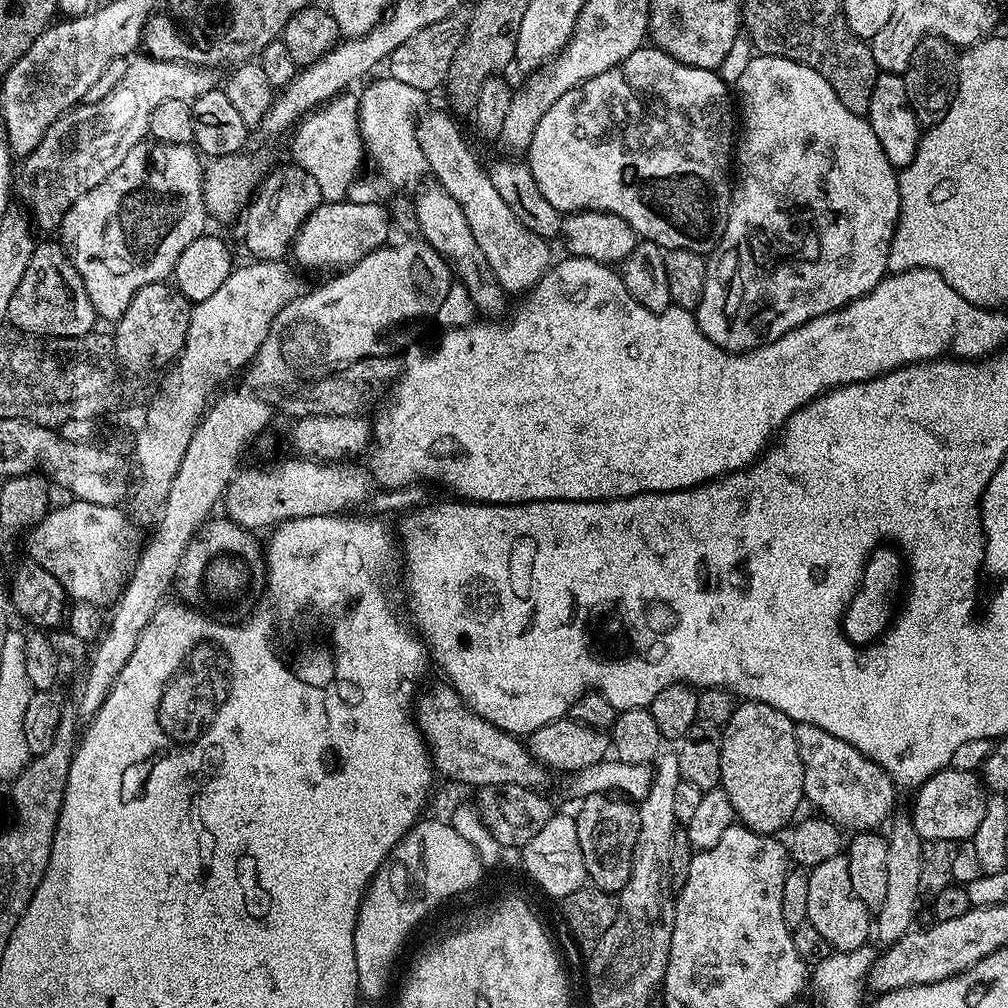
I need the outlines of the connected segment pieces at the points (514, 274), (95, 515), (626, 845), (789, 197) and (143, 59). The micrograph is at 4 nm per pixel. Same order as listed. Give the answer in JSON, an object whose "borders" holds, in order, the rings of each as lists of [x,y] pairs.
{"borders":[[[[447,111],[426,112],[416,121],[416,136],[425,155],[427,171],[436,175],[435,183],[461,206],[466,216],[466,225],[470,226],[470,232],[474,234],[474,242],[478,242],[478,250],[482,250],[500,287],[508,294],[528,293],[554,263],[554,255],[548,249],[549,241],[528,232],[522,222],[514,218],[514,210],[502,202],[487,171],[481,168],[480,172],[479,162],[460,138],[460,130],[455,124],[457,121]]],[[[75,498],[69,499],[69,504],[64,504],[61,508],[53,507],[45,516],[37,523],[32,525],[28,536],[28,556],[27,559],[31,563],[42,566],[50,574],[54,574],[54,578],[58,578],[58,582],[63,586],[65,593],[73,601],[81,600],[82,602],[90,602],[97,606],[105,606],[104,604],[111,605],[113,601],[119,597],[131,571],[132,565],[135,564],[138,557],[138,544],[136,546],[136,528],[130,521],[124,517],[123,507],[120,506],[102,506],[94,502],[86,502],[85,500],[77,500]]],[[[612,794],[585,796],[579,804],[580,809],[574,812],[574,819],[578,826],[578,846],[582,846],[582,862],[586,862],[586,874],[591,887],[619,894],[630,878],[632,859],[636,853],[639,807]]],[[[756,54],[753,55],[750,66],[746,66],[746,71],[742,73],[739,88],[738,108],[739,111],[740,108],[744,111],[744,129],[741,132],[739,129],[738,139],[734,144],[734,183],[730,188],[728,217],[716,249],[707,257],[705,288],[702,290],[700,304],[694,309],[694,315],[696,325],[710,342],[726,352],[743,354],[782,338],[782,334],[822,314],[830,314],[836,308],[845,308],[850,302],[874,290],[874,286],[878,286],[878,282],[889,275],[890,242],[894,238],[894,230],[900,217],[900,178],[890,158],[886,158],[886,153],[882,151],[868,119],[850,114],[850,110],[842,106],[838,94],[830,90],[830,82],[826,82],[826,78],[818,74],[818,70],[785,56]]],[[[136,54],[128,60],[126,74],[122,74],[122,82],[118,82],[118,86],[114,86],[114,90],[110,90],[106,98],[98,98],[96,104],[81,102],[59,116],[46,130],[36,149],[23,157],[21,164],[24,165],[21,168],[19,165],[18,168],[18,192],[20,188],[20,196],[28,203],[27,211],[35,227],[59,229],[60,220],[72,203],[82,198],[86,190],[94,190],[94,186],[98,186],[102,178],[114,174],[114,170],[122,166],[126,154],[130,154],[130,150],[134,150],[134,146],[141,144],[148,136],[150,114],[154,114],[155,108],[162,106],[162,102],[167,100],[197,100],[211,88],[217,87],[216,76],[217,73],[213,69],[200,68],[197,64],[183,64],[181,60],[156,60],[147,54]]]]}

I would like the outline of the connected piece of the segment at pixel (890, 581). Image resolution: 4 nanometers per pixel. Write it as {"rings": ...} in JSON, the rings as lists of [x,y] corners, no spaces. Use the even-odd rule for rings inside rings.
{"rings":[[[892,546],[877,548],[868,557],[864,565],[864,573],[860,575],[860,584],[856,587],[856,593],[852,595],[852,601],[844,612],[842,621],[844,637],[857,646],[872,646],[868,644],[874,643],[893,623],[905,588],[906,561],[903,555]],[[896,603],[898,603],[897,608]]]}

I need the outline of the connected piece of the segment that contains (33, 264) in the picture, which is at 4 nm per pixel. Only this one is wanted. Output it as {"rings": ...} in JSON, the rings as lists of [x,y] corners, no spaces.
{"rings":[[[37,243],[30,254],[30,262],[26,262],[26,274],[22,274],[22,282],[18,282],[18,290],[14,290],[14,298],[10,298],[7,323],[19,330],[29,332],[31,336],[85,336],[97,327],[98,317],[94,306],[90,306],[90,294],[86,294],[86,286],[82,286],[82,278],[78,270],[70,262],[59,243]]]}

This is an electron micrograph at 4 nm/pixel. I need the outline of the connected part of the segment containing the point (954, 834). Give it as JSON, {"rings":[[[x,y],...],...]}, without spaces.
{"rings":[[[951,766],[942,772],[936,772],[925,784],[921,784],[915,789],[914,796],[916,801],[912,804],[910,819],[914,830],[923,841],[971,841],[972,835],[982,823],[982,814],[986,814],[986,806],[990,799],[985,785],[978,779],[976,772],[959,772],[957,768]]]}

